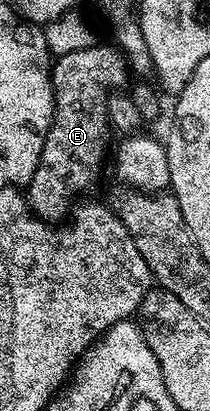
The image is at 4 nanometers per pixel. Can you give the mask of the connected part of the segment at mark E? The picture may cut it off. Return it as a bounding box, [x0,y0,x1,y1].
[26,43,130,223]

